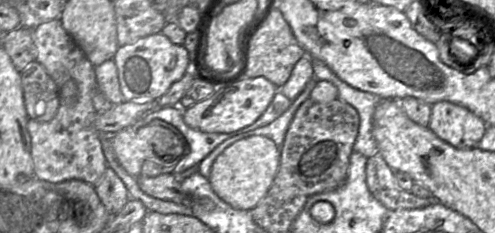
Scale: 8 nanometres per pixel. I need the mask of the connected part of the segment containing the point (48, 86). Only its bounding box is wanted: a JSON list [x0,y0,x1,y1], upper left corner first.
[21,62,60,122]

